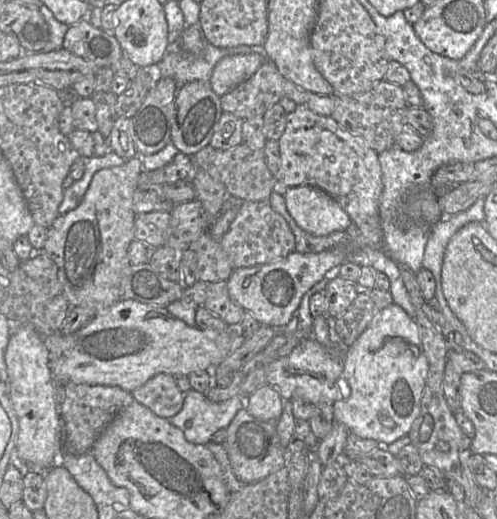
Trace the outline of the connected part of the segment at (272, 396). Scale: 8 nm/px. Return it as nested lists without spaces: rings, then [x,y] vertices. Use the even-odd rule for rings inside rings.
[[[268,383],[256,389],[248,397],[247,412],[260,420],[278,421],[282,414],[283,398]]]

